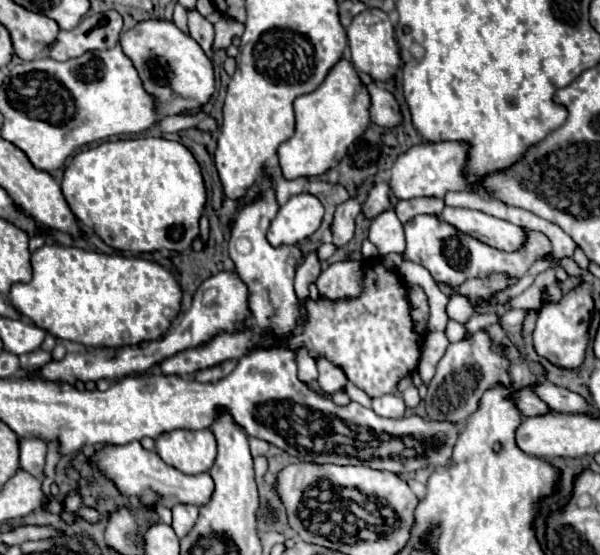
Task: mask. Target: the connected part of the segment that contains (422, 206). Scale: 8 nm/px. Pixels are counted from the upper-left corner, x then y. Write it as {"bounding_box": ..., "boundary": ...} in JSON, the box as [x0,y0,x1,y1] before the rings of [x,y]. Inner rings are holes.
{"bounding_box":[394,198,444,224],"boundary":[[[412,198],[412,200],[400,200],[394,210],[398,214],[398,220],[404,224],[418,214],[440,214],[442,208],[444,200],[440,198]]]}

